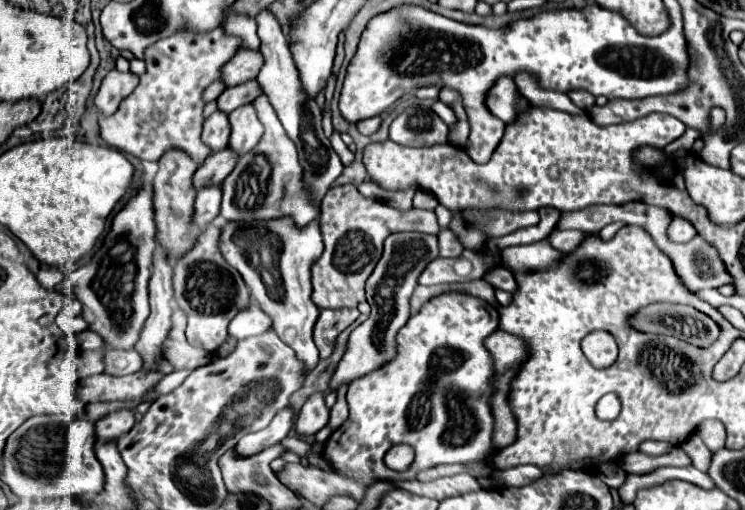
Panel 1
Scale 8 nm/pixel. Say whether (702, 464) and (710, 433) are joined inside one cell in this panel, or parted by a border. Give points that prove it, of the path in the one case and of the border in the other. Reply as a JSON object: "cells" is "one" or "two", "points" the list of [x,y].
{"cells":"two","points":[[697,433],[703,440],[703,443],[709,448],[709,451],[714,454]]}

